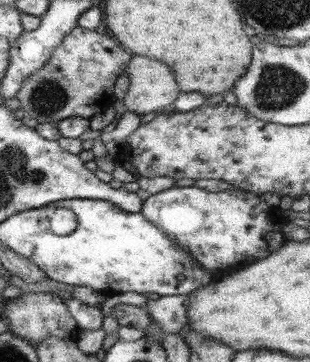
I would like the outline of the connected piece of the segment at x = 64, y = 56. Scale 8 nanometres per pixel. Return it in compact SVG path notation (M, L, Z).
M76 25L58 47L54 47L50 59L44 67L28 75L20 87L16 98L20 101L20 109L25 114L42 122L57 122L70 117L82 117L90 119L96 112L104 112L106 108L116 102L114 96L115 80L126 70L128 61L133 54L128 52L110 34L100 34L95 30L88 30Z

